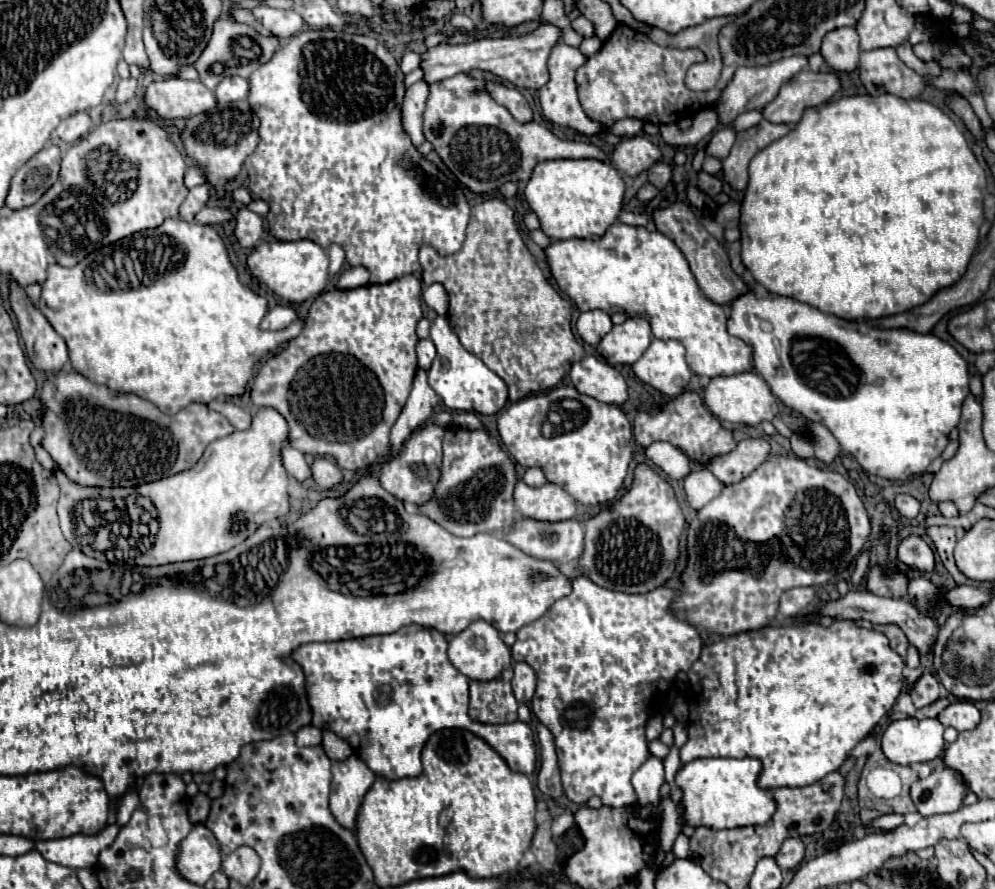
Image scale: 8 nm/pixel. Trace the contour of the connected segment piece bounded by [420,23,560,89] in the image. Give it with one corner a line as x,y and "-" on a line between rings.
542,24
534,33
522,35
522,37
510,37
510,39
480,39
466,45
450,45
440,43
426,53
422,53
420,69
424,71
424,81
434,83
448,79
462,71
490,71
496,77
510,81
516,87
524,89
540,89
548,83
547,61
552,48
560,41
560,31
553,24

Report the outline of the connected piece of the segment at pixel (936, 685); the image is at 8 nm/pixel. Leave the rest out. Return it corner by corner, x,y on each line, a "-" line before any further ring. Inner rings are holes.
924,673
916,683
914,687
910,689
910,697
912,697
912,703
916,709
920,707
926,707
934,701
938,701
942,697
942,685
940,681
932,675
932,673

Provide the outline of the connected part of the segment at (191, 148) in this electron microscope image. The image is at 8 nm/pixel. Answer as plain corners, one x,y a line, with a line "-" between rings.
236,101
232,105
226,107
220,105
202,115
190,117
182,131
182,141
186,153
204,169
206,179
220,193
224,183
240,173
244,159
256,149
260,141
258,127
260,127
260,119
256,117
256,113
252,113
248,101

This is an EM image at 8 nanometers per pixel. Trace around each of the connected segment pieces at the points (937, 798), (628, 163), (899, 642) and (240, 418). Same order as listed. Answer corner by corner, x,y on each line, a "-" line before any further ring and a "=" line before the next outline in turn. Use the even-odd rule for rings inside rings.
952,769
936,771
930,777
918,779
912,785
912,801
922,817
954,813
962,807
964,795
966,785
=
644,135
624,139
612,153
612,163
624,177
636,177
644,169
652,167
660,159
660,149
652,145
=
858,621
860,627
866,627
866,629
874,629
874,631
880,631
884,633
888,639
890,639
890,647
900,653
902,657
906,657
906,651
908,651
908,639
904,635
902,629
898,629
896,625
872,625
868,621
=
210,401
208,407
212,411
222,413
234,425
234,429
238,429
238,431
250,429
250,425
252,425
252,415
246,413
244,409
240,409
238,405
234,405
234,403
228,403
228,401

